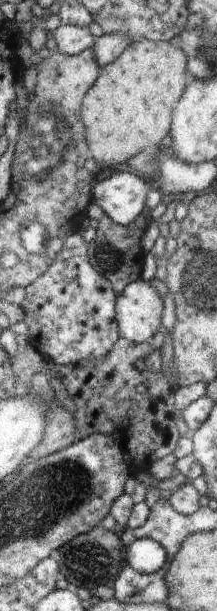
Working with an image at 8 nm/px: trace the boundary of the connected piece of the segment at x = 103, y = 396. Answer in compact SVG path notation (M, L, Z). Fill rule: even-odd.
M150 342L132 347L116 343L102 363L94 365L93 360L81 359L78 363L57 364L60 381L76 405L77 438L84 439L92 433L110 435L122 449L128 473L134 477L146 472L155 461L172 454L180 438L176 421L183 416L176 409L174 395L163 372L161 354L160 348L153 349ZM84 409L88 415L84 415Z

